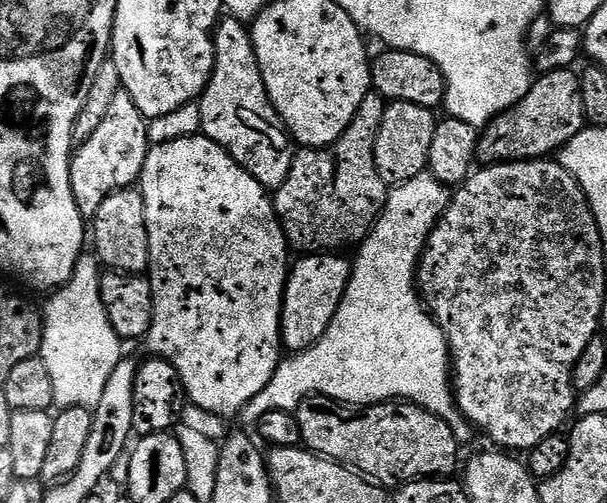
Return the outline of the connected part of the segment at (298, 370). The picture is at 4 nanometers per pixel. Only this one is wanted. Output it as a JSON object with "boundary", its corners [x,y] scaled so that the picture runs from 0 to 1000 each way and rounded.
{"boundary":[[[708,342],[687,348],[639,382],[629,423],[611,453],[611,463],[590,489],[591,505],[582,511],[578,553],[572,557],[568,586],[549,626],[549,642],[529,666],[522,684],[498,702],[473,706],[461,716],[450,753],[400,811],[397,835],[414,849],[425,847],[437,817],[484,821],[504,789],[524,785],[580,809],[603,809],[633,801],[664,799],[685,805],[725,829],[759,881],[769,881],[779,847],[756,817],[746,771],[746,720],[736,670],[715,630],[700,612],[687,573],[687,537],[703,471],[723,441],[725,427],[743,406],[745,378],[727,366]]]}

